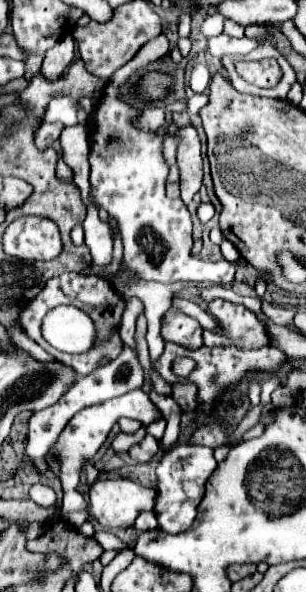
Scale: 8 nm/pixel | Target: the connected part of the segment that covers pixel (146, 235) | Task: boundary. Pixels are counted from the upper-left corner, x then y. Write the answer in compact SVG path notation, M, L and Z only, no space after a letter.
M161 32L157 38L149 40L133 60L121 66L111 82L103 90L103 98L87 122L91 136L91 188L95 202L105 208L119 224L121 238L125 246L123 264L125 268L141 280L157 282L233 282L235 266L229 260L203 262L191 256L191 214L181 198L169 200L165 196L165 180L169 168L161 156L161 138L153 132L141 132L133 128L131 118L137 116L129 104L121 102L119 86L139 68L145 68L149 62L155 62L167 54L167 36Z

